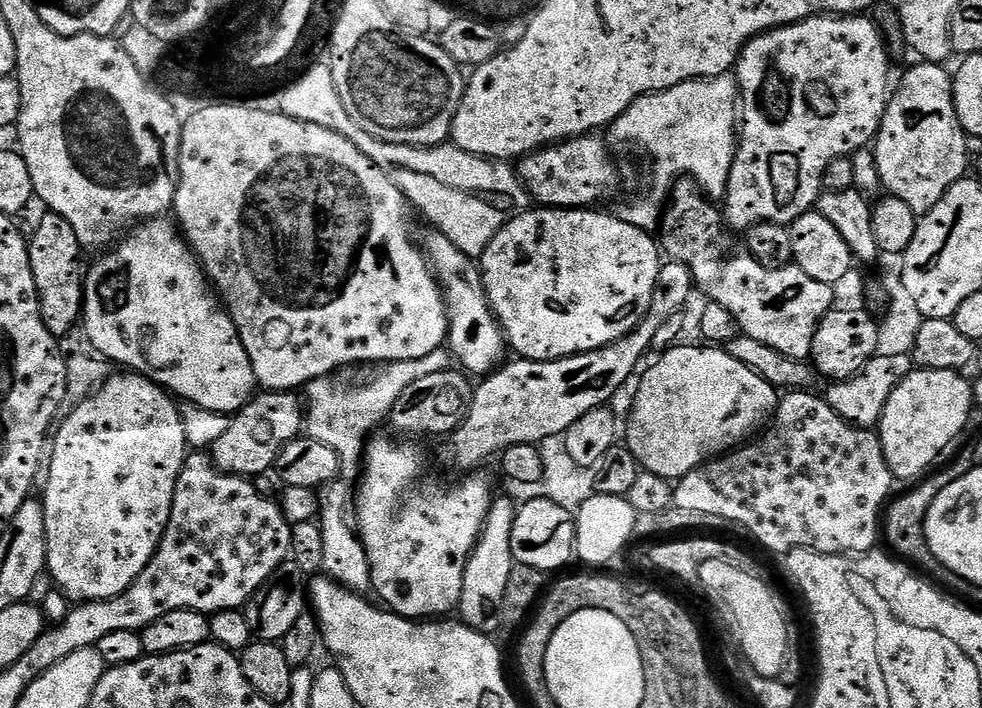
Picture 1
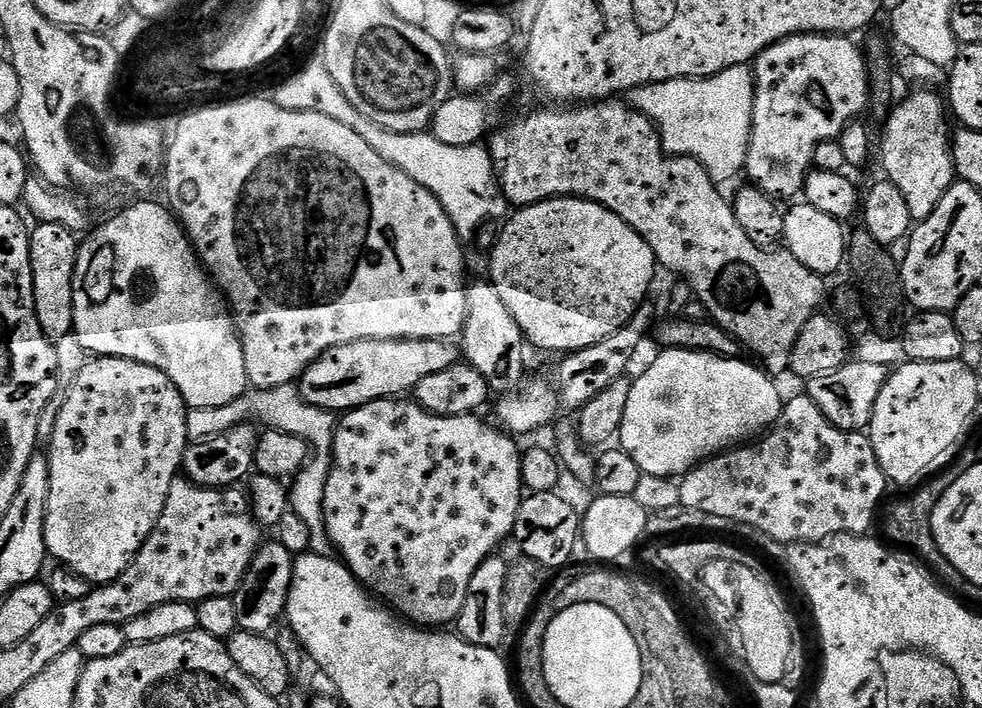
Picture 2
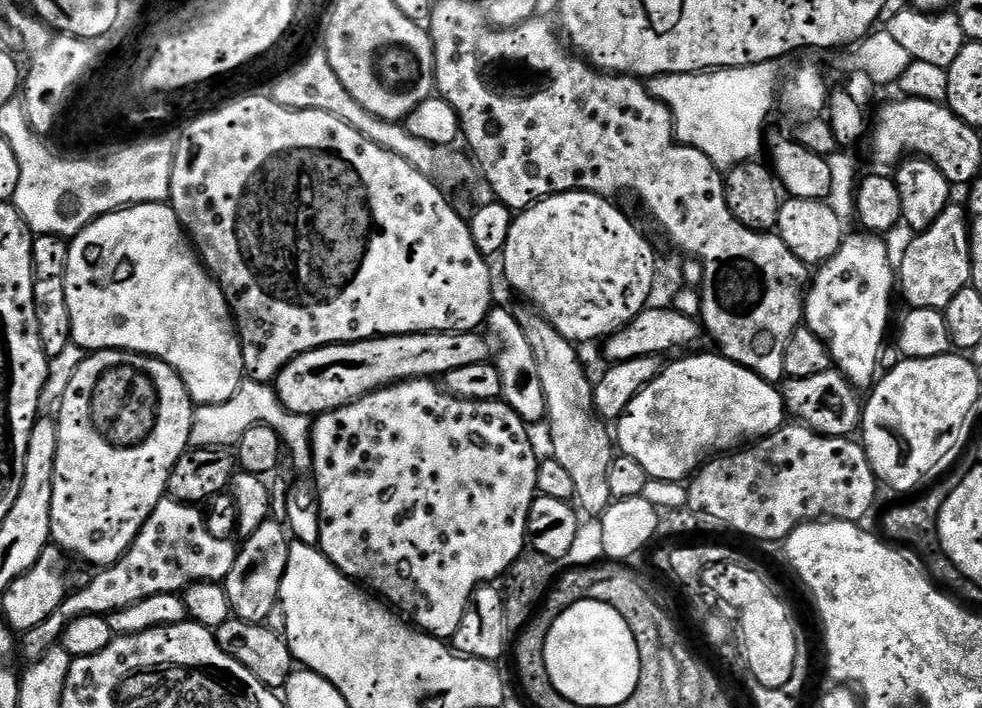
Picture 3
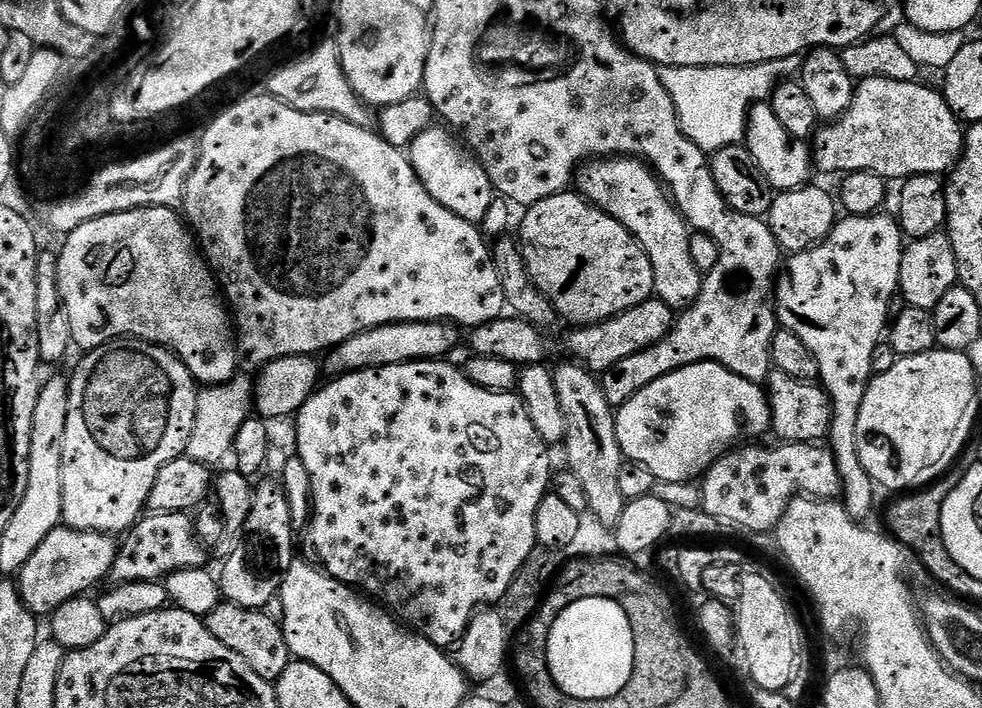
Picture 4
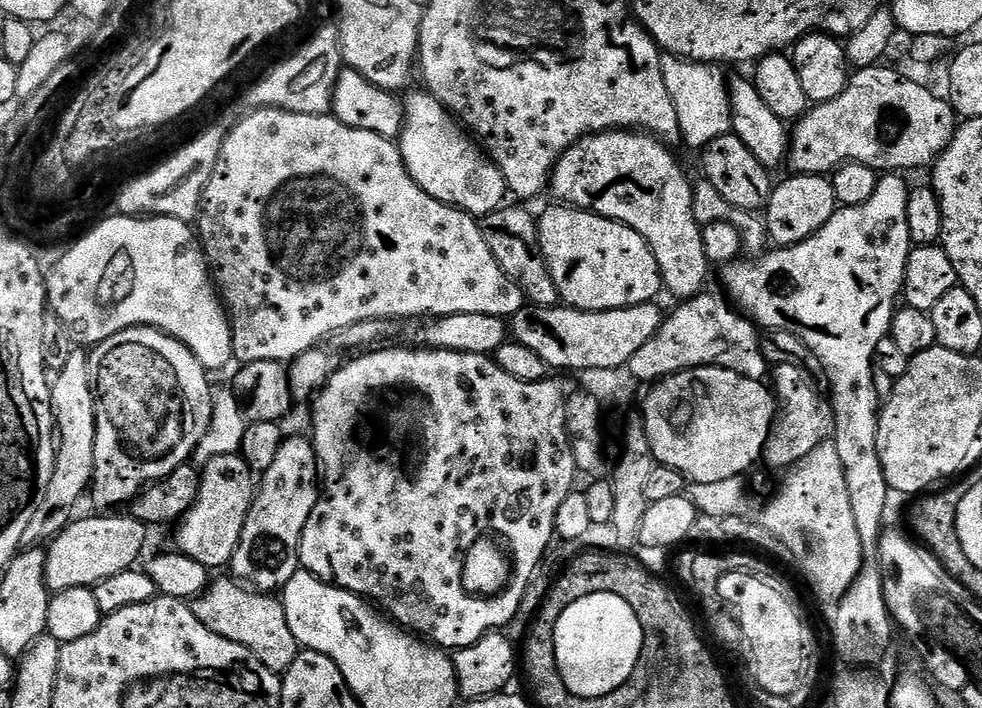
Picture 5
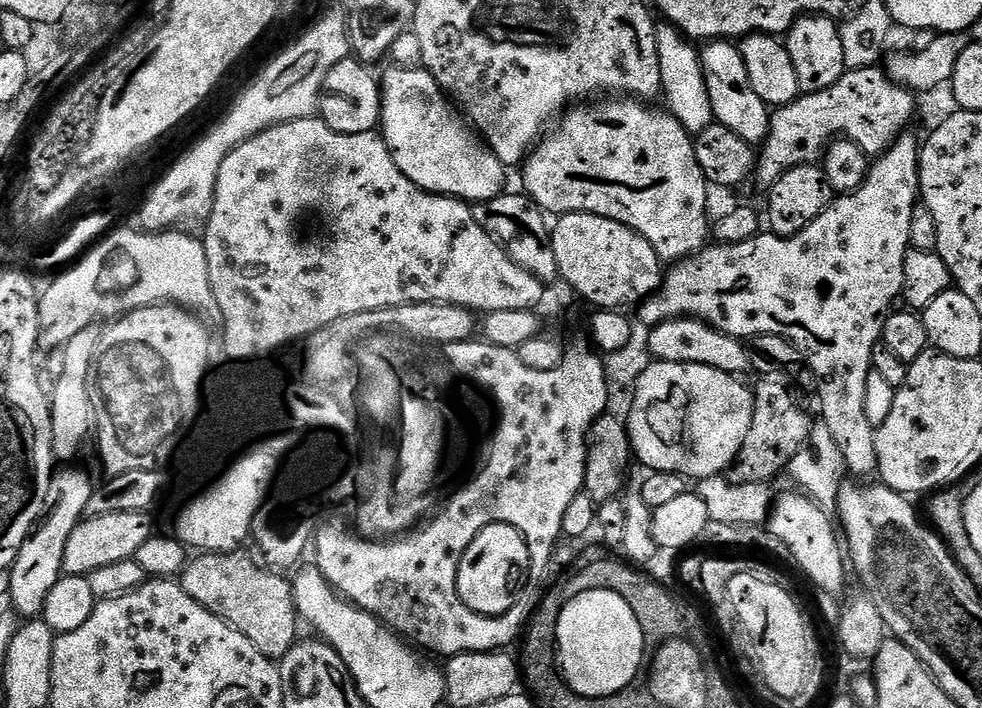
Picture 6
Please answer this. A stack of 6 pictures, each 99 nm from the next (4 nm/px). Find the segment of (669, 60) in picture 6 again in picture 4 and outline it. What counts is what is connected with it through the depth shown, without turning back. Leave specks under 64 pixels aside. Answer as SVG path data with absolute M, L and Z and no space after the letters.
M800 56L782 58L774 62L747 64L744 68L718 66L717 68L660 68L662 86L674 98L676 113L680 119L682 130L694 143L709 154L722 150L726 146L743 144L744 132L748 128L748 110L754 102L764 102L771 97L777 84L785 78L792 78L799 73L802 60Z

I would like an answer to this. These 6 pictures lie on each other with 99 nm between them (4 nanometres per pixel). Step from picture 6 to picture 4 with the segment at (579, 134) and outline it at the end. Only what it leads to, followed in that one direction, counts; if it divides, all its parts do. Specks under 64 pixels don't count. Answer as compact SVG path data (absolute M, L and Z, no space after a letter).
M618 156L587 161L579 169L578 184L579 180L579 195L591 202L594 207L601 208L606 214L610 214L610 218L617 220L640 243L641 248L648 255L648 261L652 263L654 270L655 299L666 302L666 306L670 306L673 310L691 308L704 288L704 276L694 266L694 257L690 254L693 229L689 228L687 220L672 203L669 189L665 187L660 177L643 160L630 156Z

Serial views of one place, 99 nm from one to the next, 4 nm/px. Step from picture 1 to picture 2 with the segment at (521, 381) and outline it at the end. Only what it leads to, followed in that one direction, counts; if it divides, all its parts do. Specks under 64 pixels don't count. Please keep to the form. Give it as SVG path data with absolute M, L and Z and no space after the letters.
M642 306L632 315L630 322L626 322L622 330L614 330L610 338L602 338L602 342L594 346L565 355L561 359L564 361L549 376L540 376L532 381L529 379L519 391L505 395L499 401L501 404L496 408L497 418L495 417L499 427L509 434L520 437L527 432L536 432L539 428L546 427L548 423L551 425L561 415L560 411L572 414L584 408L586 402L590 402L590 398L598 398L598 394L602 394L602 390L606 390L610 382L625 375L624 371L627 370L632 355L639 350L640 343L650 336L653 328L652 312L648 306Z

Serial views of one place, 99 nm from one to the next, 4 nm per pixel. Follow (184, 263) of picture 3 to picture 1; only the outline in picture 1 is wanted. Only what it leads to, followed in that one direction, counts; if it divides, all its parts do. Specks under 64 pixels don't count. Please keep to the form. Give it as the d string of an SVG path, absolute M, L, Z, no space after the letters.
M153 218L137 223L119 243L107 249L101 255L104 256L101 260L96 260L93 264L91 261L90 267L87 269L84 277L82 330L88 335L90 342L94 342L94 346L98 346L98 350L102 350L102 354L106 359L115 362L117 365L124 364L120 366L147 376L148 379L159 384L161 388L171 393L173 397L179 398L181 401L189 404L197 404L211 412L235 414L241 408L248 405L249 400L252 399L258 388L256 379L254 378L254 370L250 366L250 358L242 346L240 335L236 333L234 322L222 307L221 301L214 295L213 289L210 287L210 281L204 275L204 269L200 267L200 262L196 259L195 252L188 247L188 241L184 239L181 229L171 219L169 220L168 218Z

